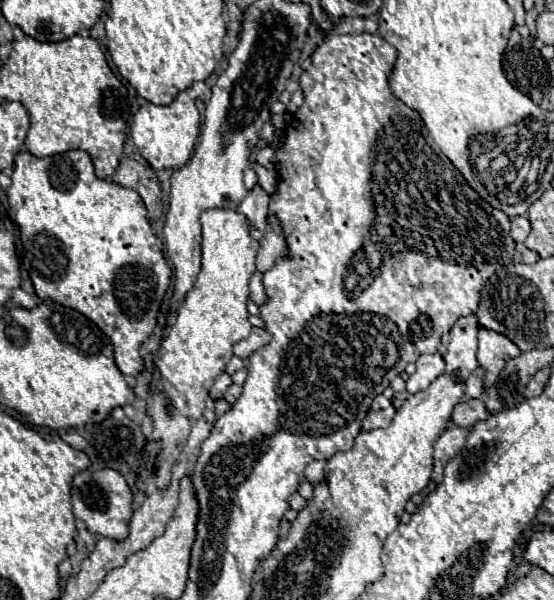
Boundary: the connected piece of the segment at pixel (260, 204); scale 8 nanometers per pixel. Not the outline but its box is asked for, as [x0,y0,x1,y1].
[237,185,269,241]

